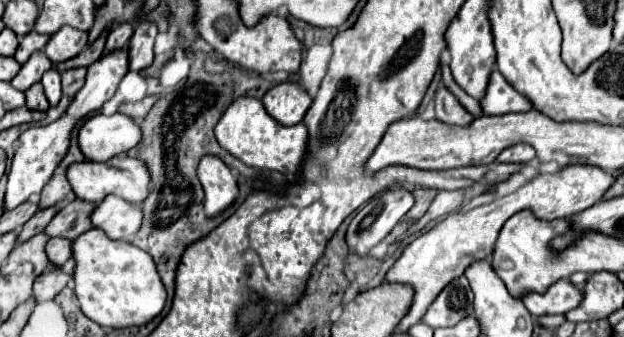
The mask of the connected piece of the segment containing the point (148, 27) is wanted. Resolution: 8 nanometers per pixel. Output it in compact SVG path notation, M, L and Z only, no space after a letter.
M141 21L129 39L129 69L141 71L153 63L153 43L157 37L157 23Z

